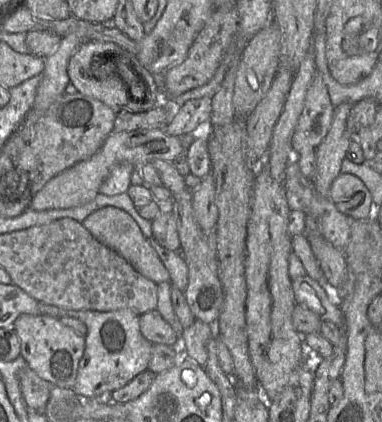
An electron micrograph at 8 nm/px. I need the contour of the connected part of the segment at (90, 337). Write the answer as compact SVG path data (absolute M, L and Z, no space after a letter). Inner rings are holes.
M40 301L38 303L40 314L57 318L70 316L86 325L84 353L79 361L76 381L72 387L79 398L92 399L109 394L125 386L139 373L148 369L152 343L141 334L139 315L131 310L121 309L109 312L71 310L46 305Z

